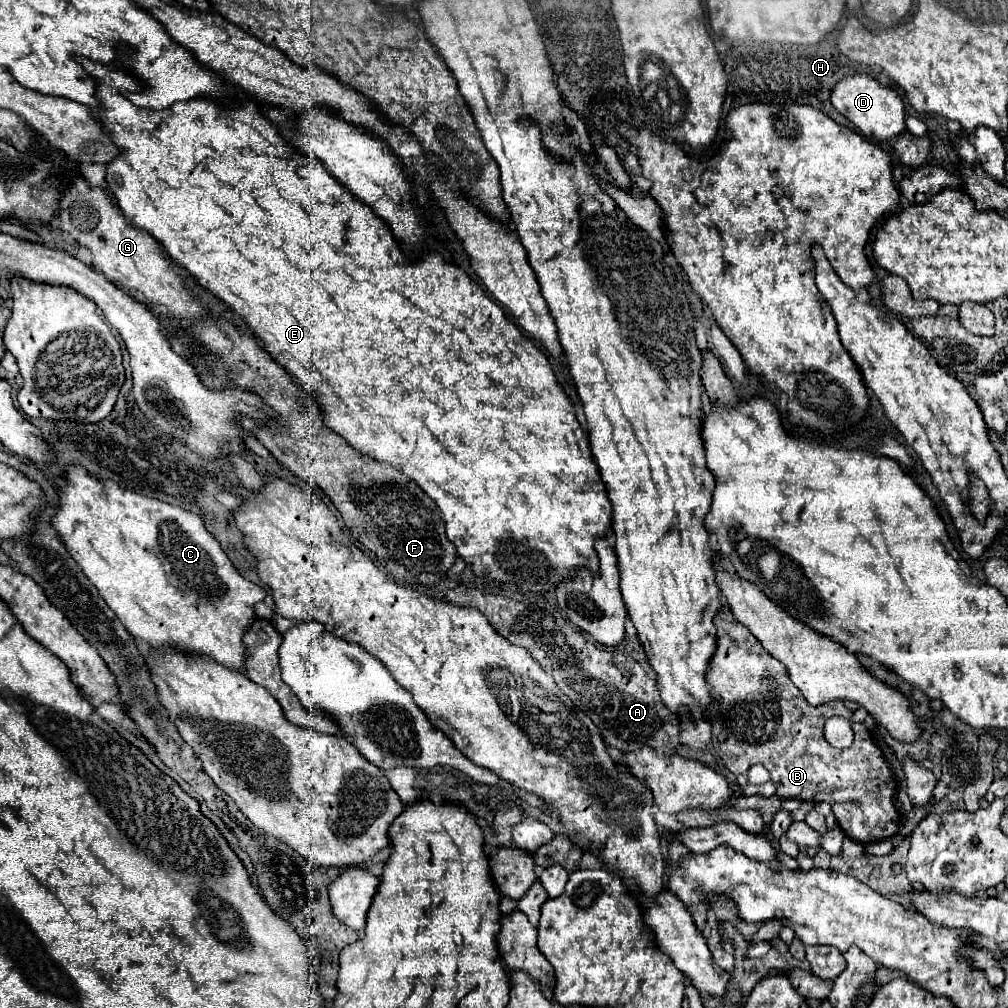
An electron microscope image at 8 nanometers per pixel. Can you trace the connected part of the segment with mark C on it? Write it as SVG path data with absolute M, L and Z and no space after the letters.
M68 466L66 472L64 472L64 482L60 482L56 490L58 490L58 502L60 504L58 504L56 514L52 516L52 528L56 530L58 538L64 542L70 558L80 566L84 576L88 576L88 580L96 586L96 590L104 598L104 602L110 606L112 612L116 612L116 616L120 618L120 622L124 622L126 630L132 636L142 638L152 646L174 646L178 650L194 650L196 654L210 656L210 658L214 658L216 662L220 662L224 666L232 666L232 670L244 670L246 654L244 654L242 636L248 630L248 626L252 624L252 620L256 620L256 614L254 614L254 608L252 608L254 602L264 600L266 590L262 586L258 586L258 584L248 582L246 578L242 578L236 572L236 568L232 566L228 556L222 552L218 540L204 528L204 524L202 524L198 514L186 512L186 510L182 510L178 506L170 506L166 502L160 502L160 500L154 500L154 498L148 498L148 496L140 496L140 494L136 494L132 490L122 488L120 484L116 484L112 480L98 480L88 470L84 470L82 466Z

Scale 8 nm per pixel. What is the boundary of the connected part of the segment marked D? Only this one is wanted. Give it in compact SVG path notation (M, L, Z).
M852 74L842 78L832 88L830 102L842 116L846 116L862 132L862 136L870 140L886 142L904 130L904 102L898 96L898 92L888 86L882 86L878 80L866 74Z

